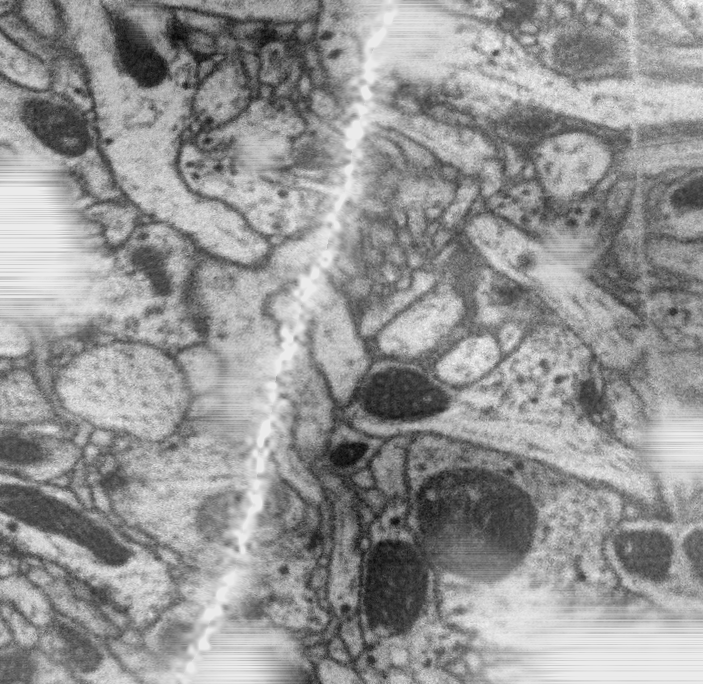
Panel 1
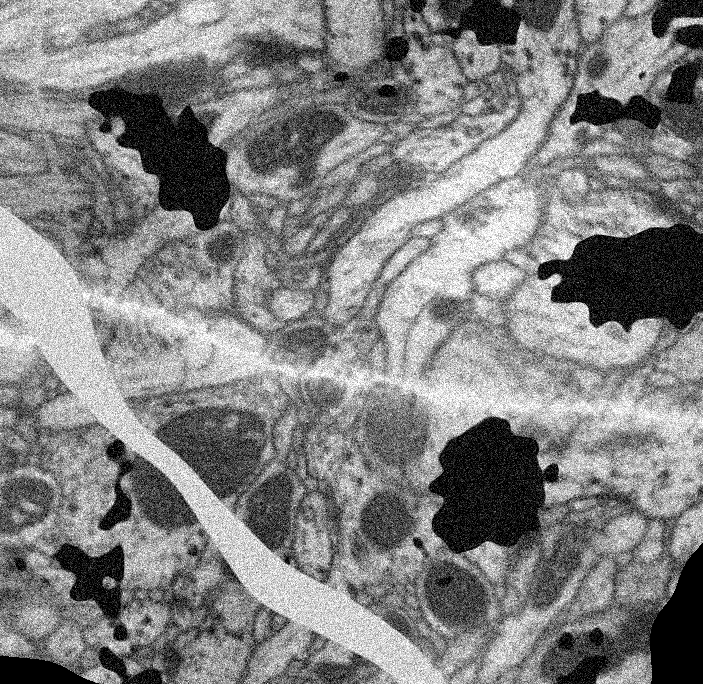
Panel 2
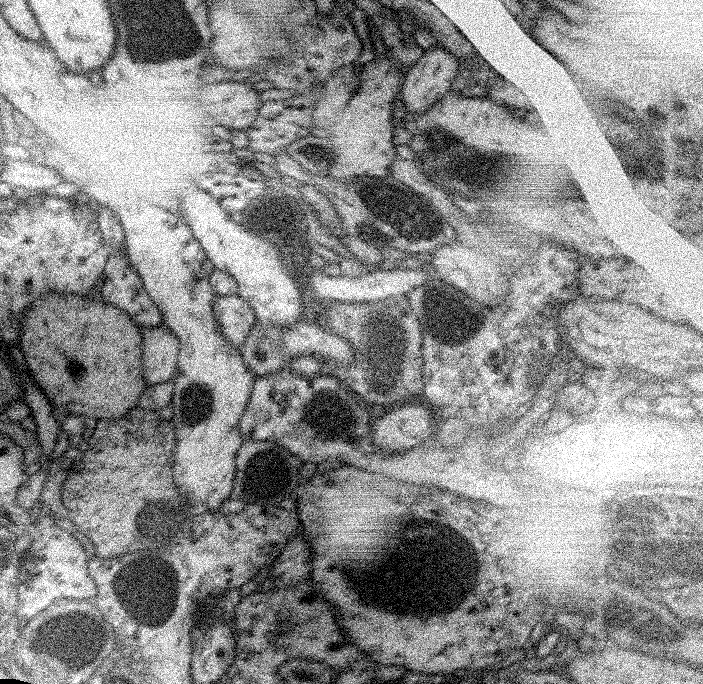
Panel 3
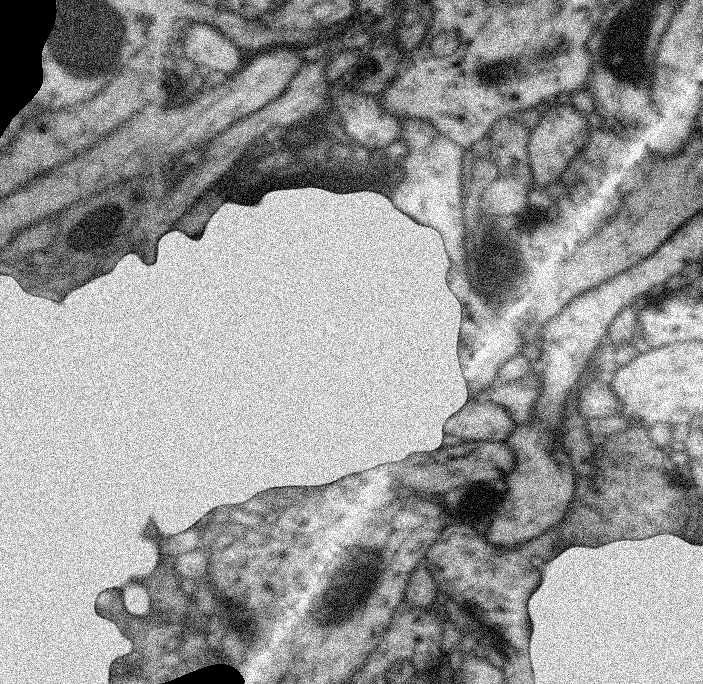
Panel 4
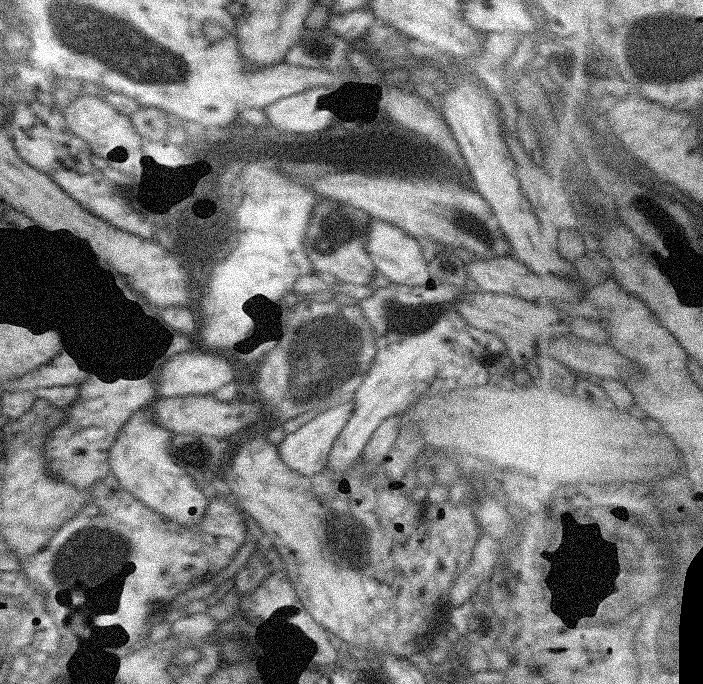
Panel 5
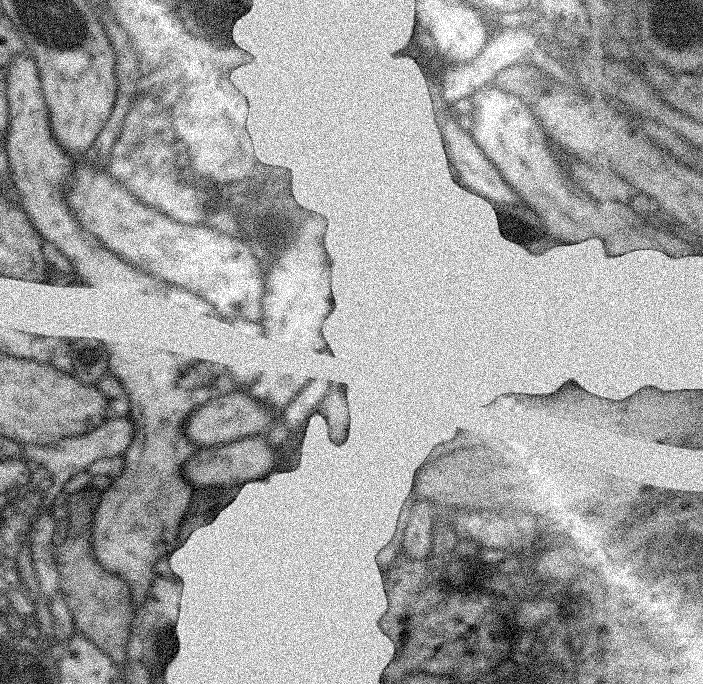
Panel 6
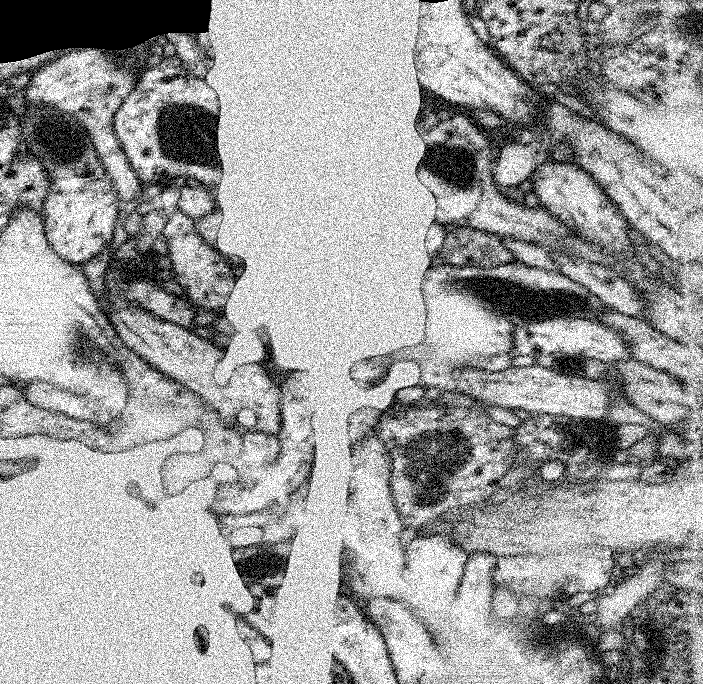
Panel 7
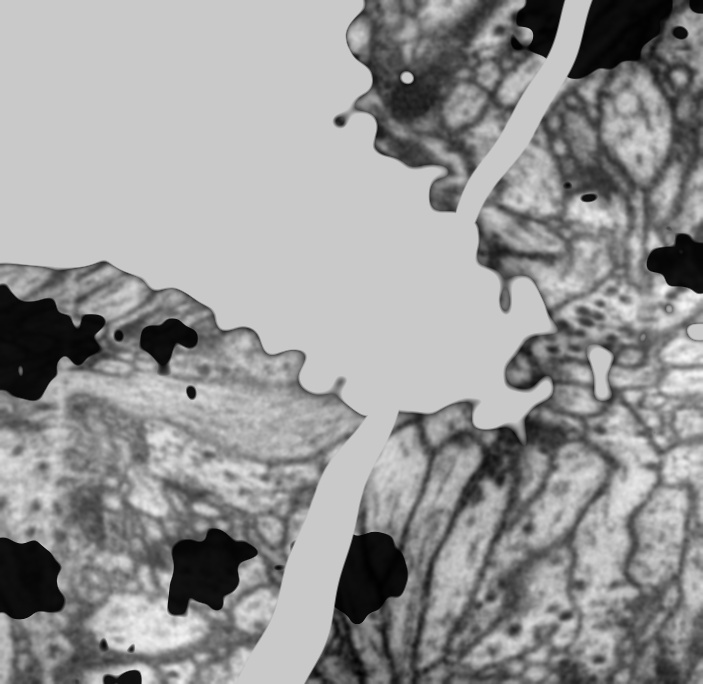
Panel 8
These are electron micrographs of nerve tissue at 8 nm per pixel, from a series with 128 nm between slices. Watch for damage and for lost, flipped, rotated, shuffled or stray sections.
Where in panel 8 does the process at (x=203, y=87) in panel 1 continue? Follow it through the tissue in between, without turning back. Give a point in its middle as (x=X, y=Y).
(x=528, y=169)

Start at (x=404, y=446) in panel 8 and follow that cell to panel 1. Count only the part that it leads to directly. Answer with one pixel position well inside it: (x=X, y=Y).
(x=473, y=358)

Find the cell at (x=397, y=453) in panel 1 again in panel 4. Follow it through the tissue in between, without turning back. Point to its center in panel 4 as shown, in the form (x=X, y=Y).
(x=420, y=591)

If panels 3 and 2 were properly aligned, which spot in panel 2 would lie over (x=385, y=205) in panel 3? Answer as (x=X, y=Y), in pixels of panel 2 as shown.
(x=301, y=142)

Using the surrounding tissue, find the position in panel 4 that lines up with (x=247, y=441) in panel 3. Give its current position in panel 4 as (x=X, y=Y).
(x=492, y=481)

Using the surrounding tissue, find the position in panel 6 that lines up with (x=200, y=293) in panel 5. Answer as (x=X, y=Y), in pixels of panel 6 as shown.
(x=267, y=297)

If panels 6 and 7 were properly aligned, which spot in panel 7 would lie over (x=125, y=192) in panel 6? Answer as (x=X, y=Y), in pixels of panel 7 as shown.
(x=129, y=290)

